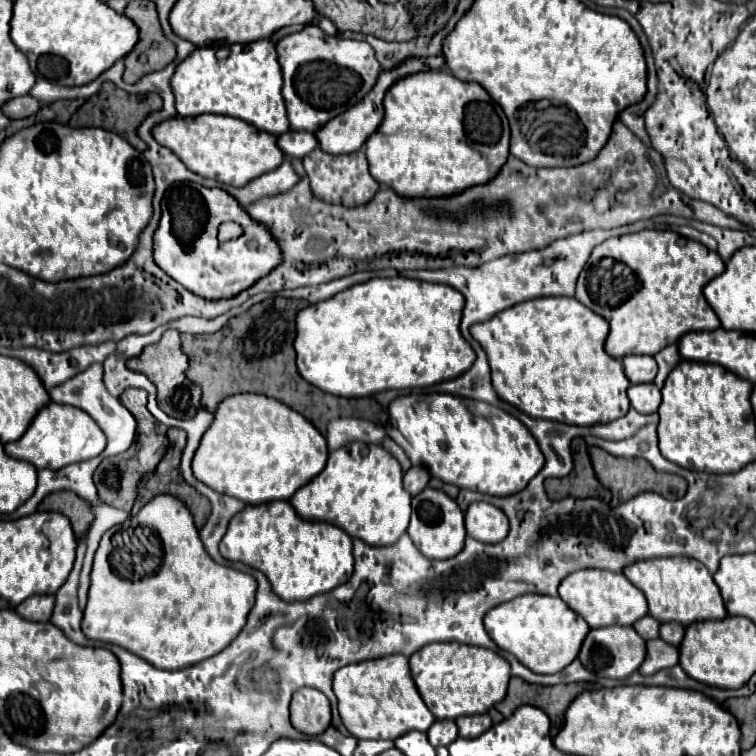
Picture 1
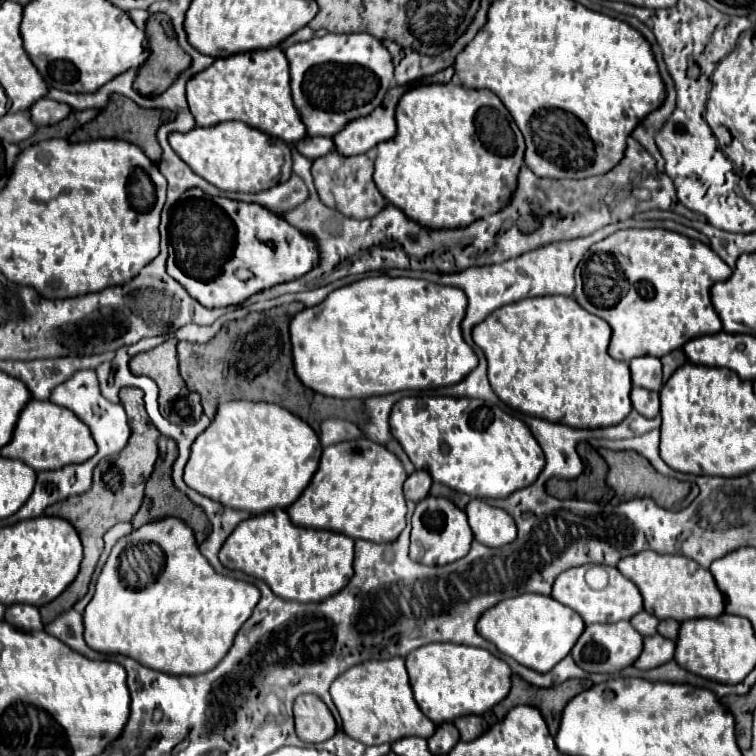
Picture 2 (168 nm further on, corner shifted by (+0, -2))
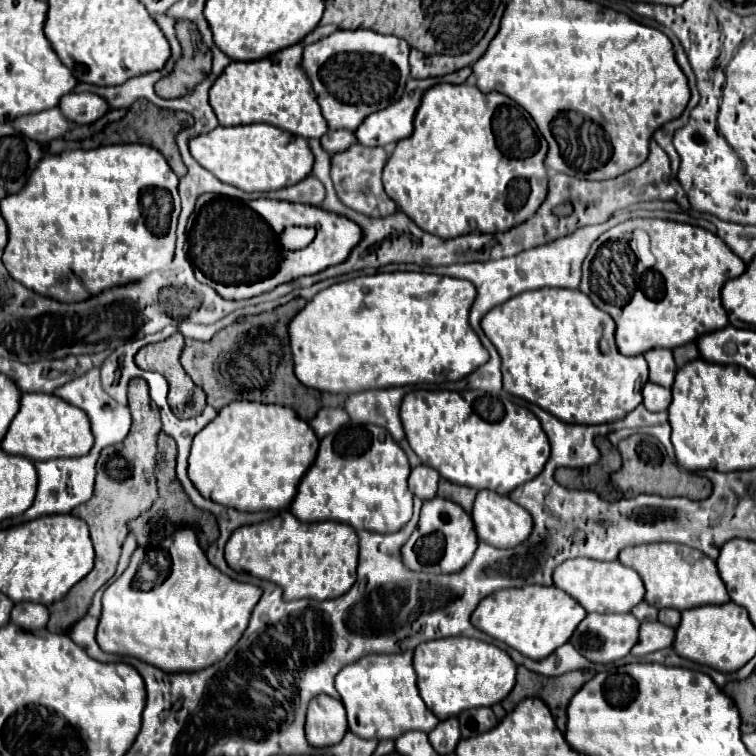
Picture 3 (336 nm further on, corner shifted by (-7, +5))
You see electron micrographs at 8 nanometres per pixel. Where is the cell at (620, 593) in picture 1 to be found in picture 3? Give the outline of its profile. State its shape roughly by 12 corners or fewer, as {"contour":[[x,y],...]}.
{"contour":[[566,559],[554,585],[586,613],[628,613],[644,599],[620,561]]}

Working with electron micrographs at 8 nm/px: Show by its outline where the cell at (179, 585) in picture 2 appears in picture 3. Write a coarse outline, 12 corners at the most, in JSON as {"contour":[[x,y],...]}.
{"contour":[[194,531],[138,547],[96,641],[168,673],[238,643],[260,587]]}

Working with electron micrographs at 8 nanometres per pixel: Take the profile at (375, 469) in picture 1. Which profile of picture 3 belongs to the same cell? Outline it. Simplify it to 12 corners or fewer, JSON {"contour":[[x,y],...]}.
{"contour":[[384,427],[320,441],[290,511],[394,533],[408,457]]}

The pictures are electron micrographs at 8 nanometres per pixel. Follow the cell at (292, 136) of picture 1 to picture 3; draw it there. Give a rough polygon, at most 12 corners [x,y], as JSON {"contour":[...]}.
{"contour":[[348,129],[328,131],[322,141],[324,149],[334,153],[356,143]]}

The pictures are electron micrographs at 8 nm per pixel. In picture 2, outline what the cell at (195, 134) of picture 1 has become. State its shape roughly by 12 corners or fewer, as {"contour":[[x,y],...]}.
{"contour":[[243,122],[171,132],[209,184],[261,192],[291,176],[291,150]]}

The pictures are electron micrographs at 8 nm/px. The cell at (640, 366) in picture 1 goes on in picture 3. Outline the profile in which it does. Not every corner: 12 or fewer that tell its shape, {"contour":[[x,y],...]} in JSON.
{"contour":[[670,349],[644,353],[652,383],[670,387],[676,363]]}

